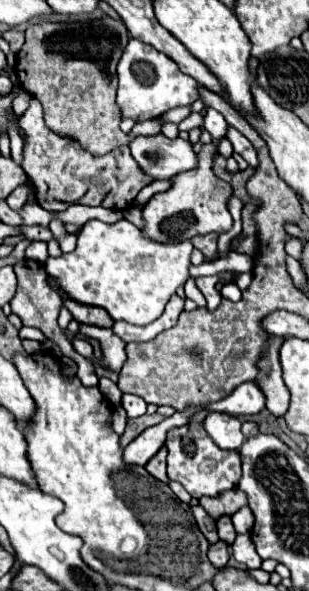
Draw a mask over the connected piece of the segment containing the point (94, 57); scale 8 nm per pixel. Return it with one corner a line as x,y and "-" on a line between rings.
104,16
92,24
36,24
26,30
26,42
16,54
16,76
20,86
40,100
44,108
46,126
76,140
84,150
94,156
112,152
114,148
128,144
136,136
154,136
161,133
161,125
155,119
135,124
130,133
120,130
118,108
114,108
116,96
116,64
130,40
126,26
110,16

